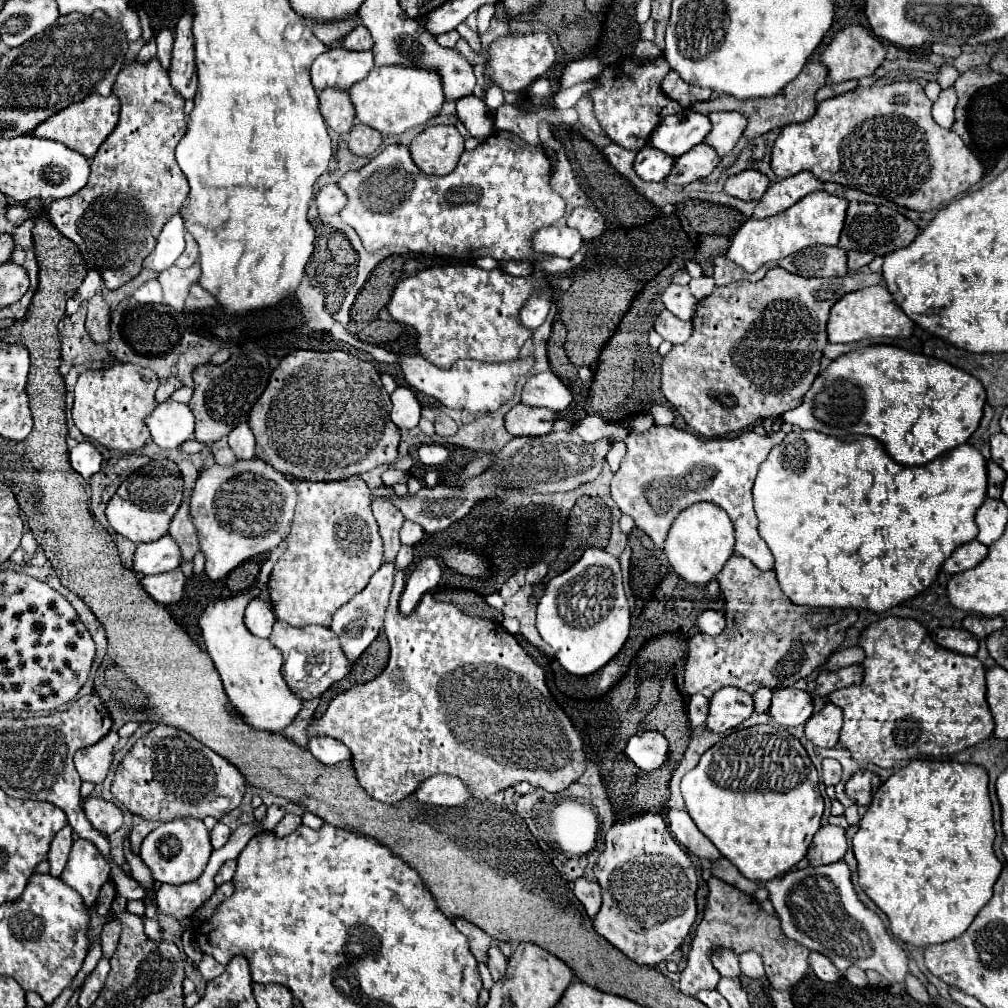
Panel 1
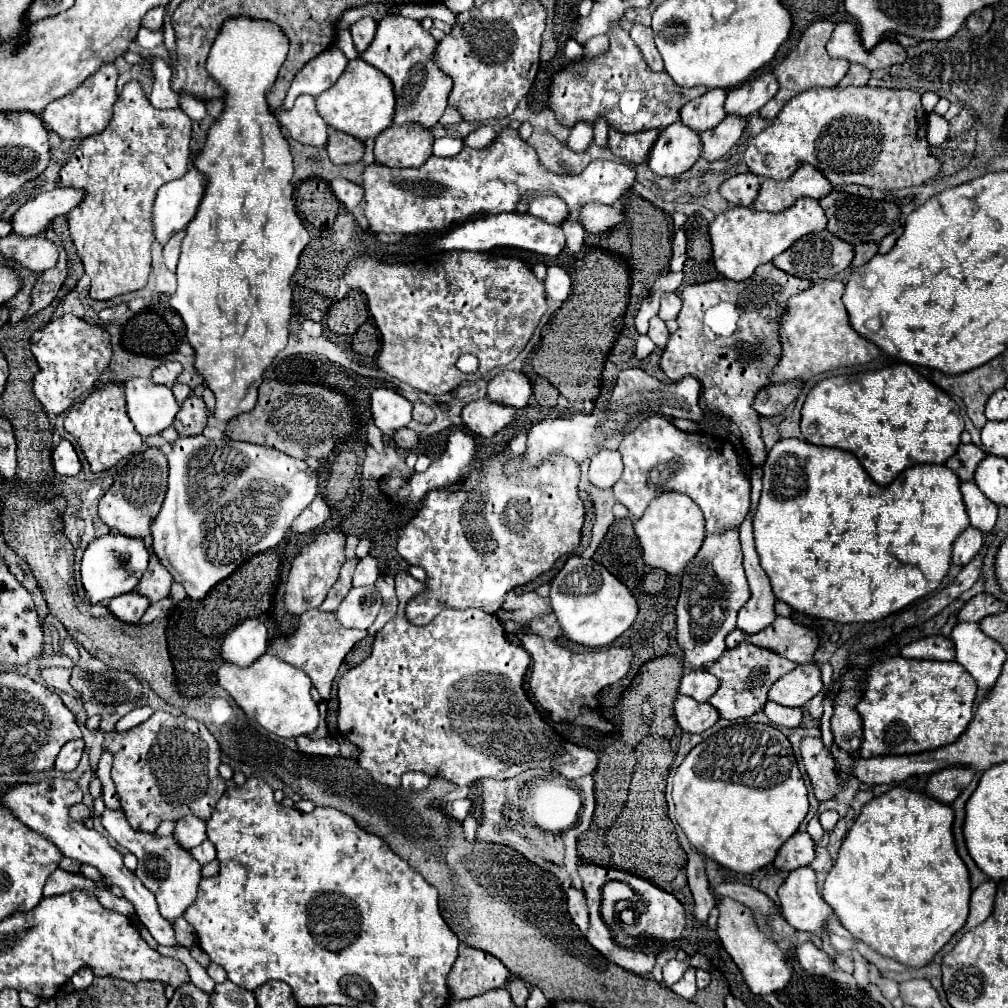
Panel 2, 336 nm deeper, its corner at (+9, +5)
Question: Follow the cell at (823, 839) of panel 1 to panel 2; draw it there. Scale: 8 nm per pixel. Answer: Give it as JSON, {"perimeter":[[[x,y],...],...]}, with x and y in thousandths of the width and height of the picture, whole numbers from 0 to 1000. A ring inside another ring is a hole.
{"perimeter":[[[790,825],[786,831],[782,831],[778,841],[774,843],[774,849],[770,849],[768,861],[778,863],[778,865],[786,865],[790,861],[802,859],[808,853],[808,849],[810,849],[810,837],[804,831],[804,827]]]}

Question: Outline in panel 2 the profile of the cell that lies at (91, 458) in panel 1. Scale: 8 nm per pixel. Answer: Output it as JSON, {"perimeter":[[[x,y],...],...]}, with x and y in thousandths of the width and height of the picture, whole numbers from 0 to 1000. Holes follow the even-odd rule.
{"perimeter":[[[60,437],[60,440],[54,444],[52,458],[54,458],[54,466],[62,472],[75,472],[81,466],[79,454],[67,437]]]}

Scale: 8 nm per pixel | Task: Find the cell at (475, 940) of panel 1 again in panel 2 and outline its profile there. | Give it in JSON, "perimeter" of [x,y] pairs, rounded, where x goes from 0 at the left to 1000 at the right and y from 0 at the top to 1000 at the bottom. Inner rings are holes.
{"perimeter":[[[456,937],[454,952],[450,954],[444,968],[444,978],[450,992],[458,992],[480,986],[486,980],[500,978],[504,968],[506,964],[496,952],[492,952],[484,944]]]}

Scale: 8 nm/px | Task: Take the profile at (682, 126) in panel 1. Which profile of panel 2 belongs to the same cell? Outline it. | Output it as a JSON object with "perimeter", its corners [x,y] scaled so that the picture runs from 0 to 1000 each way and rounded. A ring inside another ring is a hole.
{"perimeter":[[[702,89],[698,95],[683,101],[675,109],[675,121],[687,127],[688,131],[698,131],[708,127],[714,119],[720,117],[718,111],[718,89]]]}

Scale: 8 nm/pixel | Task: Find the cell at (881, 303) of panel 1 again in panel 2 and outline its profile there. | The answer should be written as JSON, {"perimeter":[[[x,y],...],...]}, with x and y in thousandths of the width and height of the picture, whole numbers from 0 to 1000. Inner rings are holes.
{"perimeter":[[[815,278],[815,282],[806,282],[804,288],[786,294],[784,308],[780,315],[776,313],[774,321],[774,339],[776,355],[766,371],[768,379],[782,379],[788,375],[802,377],[813,369],[821,369],[833,363],[859,361],[873,353],[873,345],[867,339],[853,333],[841,317],[841,310],[835,300],[837,280],[833,278]]]}

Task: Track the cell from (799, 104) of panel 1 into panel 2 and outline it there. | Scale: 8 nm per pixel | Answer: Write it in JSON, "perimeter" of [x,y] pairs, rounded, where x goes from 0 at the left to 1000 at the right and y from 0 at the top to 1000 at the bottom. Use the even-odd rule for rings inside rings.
{"perimeter":[[[815,20],[815,22],[806,24],[806,26],[798,32],[798,36],[796,36],[794,44],[790,46],[790,50],[786,50],[784,56],[782,56],[780,60],[776,60],[776,62],[768,67],[766,73],[768,73],[770,79],[774,81],[774,89],[772,89],[772,93],[754,109],[754,115],[756,115],[758,119],[768,119],[768,117],[772,115],[772,111],[776,109],[776,105],[778,105],[784,97],[788,97],[790,93],[794,93],[794,91],[798,91],[798,89],[802,89],[802,87],[827,87],[827,85],[831,85],[831,81],[833,81],[833,79],[837,77],[837,73],[841,71],[843,62],[839,62],[839,60],[829,60],[829,58],[823,58],[823,56],[821,56],[821,52],[819,52],[819,42],[821,42],[825,30],[827,30],[827,24],[821,22],[821,20]]]}

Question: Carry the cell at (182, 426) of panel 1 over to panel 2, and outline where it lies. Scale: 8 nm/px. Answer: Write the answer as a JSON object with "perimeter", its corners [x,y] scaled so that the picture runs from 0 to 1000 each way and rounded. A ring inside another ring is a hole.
{"perimeter":[[[129,375],[123,385],[127,413],[137,431],[145,435],[171,423],[179,403],[167,383],[153,381],[149,375]]]}

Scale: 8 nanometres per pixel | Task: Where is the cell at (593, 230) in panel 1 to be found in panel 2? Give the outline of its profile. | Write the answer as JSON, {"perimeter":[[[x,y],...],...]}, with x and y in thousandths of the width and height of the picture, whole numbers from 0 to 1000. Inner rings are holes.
{"perimeter":[[[534,194],[526,200],[524,210],[528,214],[534,214],[534,216],[542,218],[544,222],[552,222],[552,224],[558,224],[558,220],[565,212],[562,200],[556,194]]]}

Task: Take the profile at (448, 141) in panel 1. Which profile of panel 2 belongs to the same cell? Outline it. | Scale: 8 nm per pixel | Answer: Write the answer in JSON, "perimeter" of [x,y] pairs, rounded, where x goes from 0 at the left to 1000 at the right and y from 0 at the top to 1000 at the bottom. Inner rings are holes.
{"perimeter":[[[389,123],[383,127],[371,145],[373,161],[397,167],[415,167],[429,155],[431,133],[417,123]]]}

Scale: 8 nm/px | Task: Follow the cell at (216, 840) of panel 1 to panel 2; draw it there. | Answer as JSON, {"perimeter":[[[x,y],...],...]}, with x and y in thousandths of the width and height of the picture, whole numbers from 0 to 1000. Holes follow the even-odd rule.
{"perimeter":[[[183,810],[177,813],[175,823],[173,823],[173,831],[185,841],[192,841],[198,835],[204,833],[204,815],[198,813],[196,810]]]}

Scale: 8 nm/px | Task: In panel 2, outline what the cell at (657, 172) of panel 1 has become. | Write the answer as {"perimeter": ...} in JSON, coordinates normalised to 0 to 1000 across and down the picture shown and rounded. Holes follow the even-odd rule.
{"perimeter":[[[669,121],[655,131],[643,153],[643,167],[653,175],[675,175],[694,157],[694,135]]]}

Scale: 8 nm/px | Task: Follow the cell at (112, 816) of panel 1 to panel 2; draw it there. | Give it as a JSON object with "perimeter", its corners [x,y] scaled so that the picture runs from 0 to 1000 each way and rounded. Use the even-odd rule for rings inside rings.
{"perimeter":[[[79,796],[79,798],[73,798],[67,808],[69,808],[69,812],[75,813],[75,815],[83,815],[83,813],[89,812],[89,804],[87,804],[87,800],[83,800],[81,796]]]}

